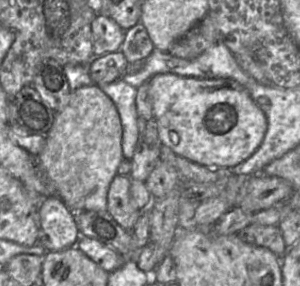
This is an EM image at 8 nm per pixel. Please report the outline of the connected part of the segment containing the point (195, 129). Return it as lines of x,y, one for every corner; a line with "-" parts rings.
159,74
148,81
148,96
161,144
207,168
232,168
247,160
259,148
267,130
264,112
234,80

